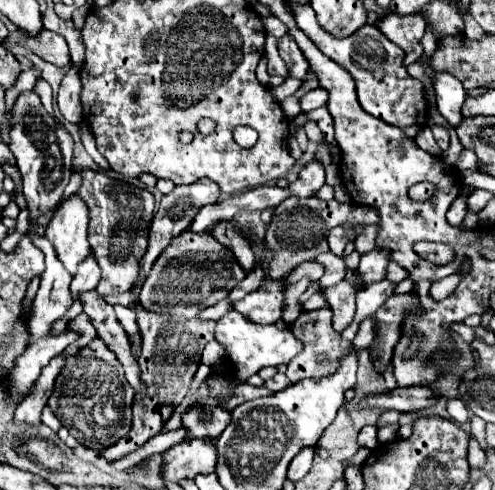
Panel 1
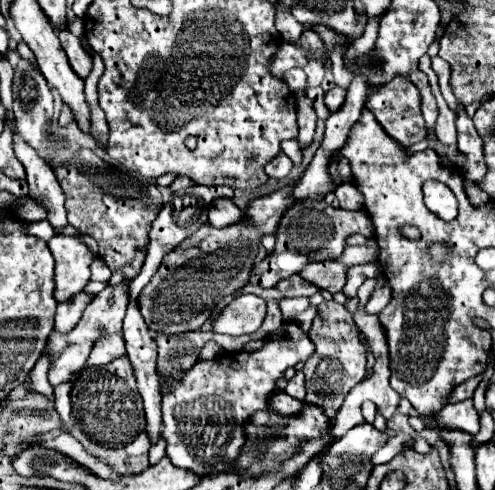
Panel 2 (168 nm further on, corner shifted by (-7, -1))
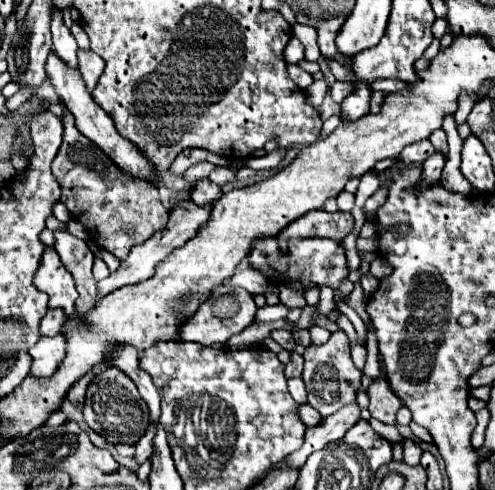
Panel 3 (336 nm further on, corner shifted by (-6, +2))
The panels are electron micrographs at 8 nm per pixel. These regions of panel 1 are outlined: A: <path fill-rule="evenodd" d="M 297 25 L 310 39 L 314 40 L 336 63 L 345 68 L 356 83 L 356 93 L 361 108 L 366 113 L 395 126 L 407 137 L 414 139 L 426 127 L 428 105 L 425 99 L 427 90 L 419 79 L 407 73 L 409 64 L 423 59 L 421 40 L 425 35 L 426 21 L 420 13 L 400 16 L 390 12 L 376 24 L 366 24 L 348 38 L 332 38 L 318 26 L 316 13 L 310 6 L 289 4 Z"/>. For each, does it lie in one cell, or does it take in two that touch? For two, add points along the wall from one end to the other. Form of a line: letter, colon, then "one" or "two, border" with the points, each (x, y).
A: two, border (376, 24), (404, 52), (403, 61), (406, 64)

